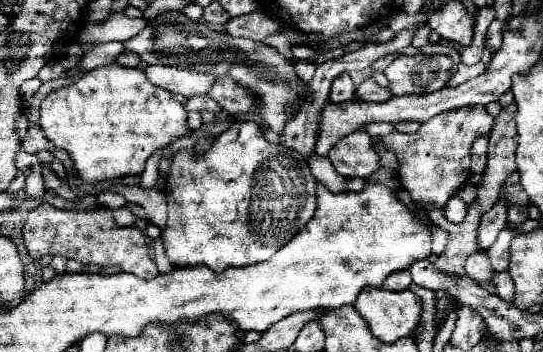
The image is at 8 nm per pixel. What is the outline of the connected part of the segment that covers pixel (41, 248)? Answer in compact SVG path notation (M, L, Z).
M42 203L32 209L22 227L22 239L30 257L40 259L42 255L64 255L80 263L94 265L116 265L124 273L132 273L140 279L158 275L156 263L150 257L146 237L138 227L118 227L112 221L112 211L102 207L96 211L60 211L50 203Z

